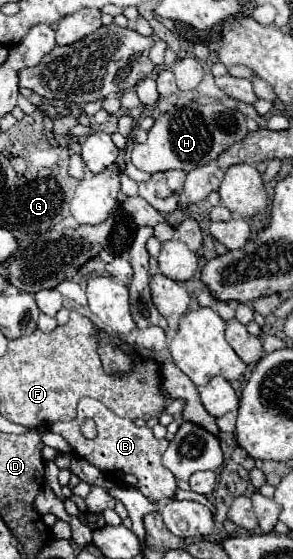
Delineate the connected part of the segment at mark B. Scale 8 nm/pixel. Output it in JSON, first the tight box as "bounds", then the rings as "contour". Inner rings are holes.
{"bounds":[50,398,176,500],"contour":[[[82,398],[80,404],[78,404],[76,418],[68,420],[68,422],[52,424],[50,432],[56,432],[62,438],[66,438],[68,444],[74,448],[74,452],[80,458],[84,458],[90,464],[98,466],[102,472],[106,472],[106,474],[116,474],[116,472],[134,474],[138,478],[138,482],[140,482],[138,490],[150,500],[172,498],[174,492],[176,492],[176,478],[160,462],[160,458],[162,458],[162,454],[164,454],[164,450],[168,446],[168,440],[154,438],[154,434],[152,434],[152,430],[148,426],[138,428],[138,426],[134,426],[134,422],[130,422],[126,418],[118,418],[114,412],[110,412],[102,402],[98,402],[94,398]],[[82,418],[92,418],[96,422],[98,436],[94,440],[86,440],[80,434]]]}

